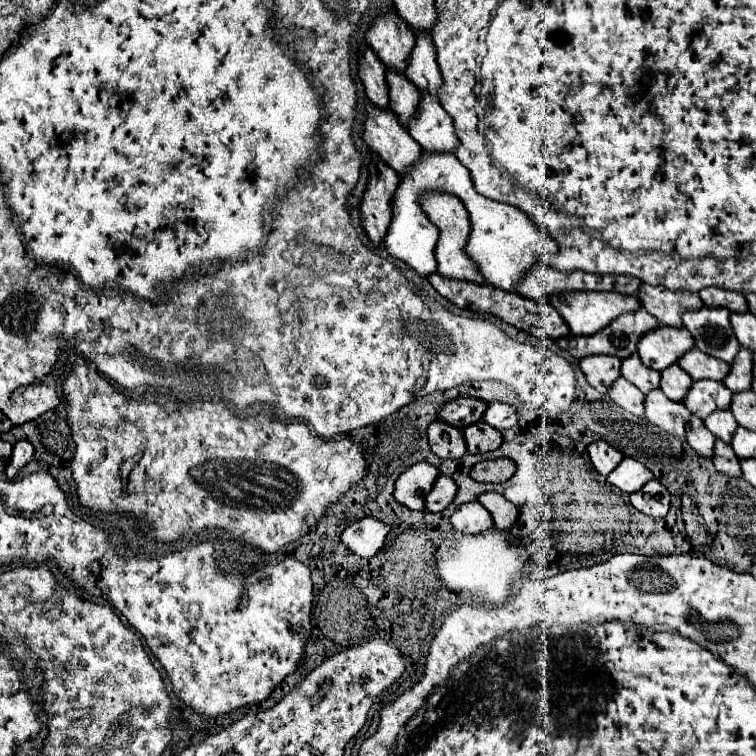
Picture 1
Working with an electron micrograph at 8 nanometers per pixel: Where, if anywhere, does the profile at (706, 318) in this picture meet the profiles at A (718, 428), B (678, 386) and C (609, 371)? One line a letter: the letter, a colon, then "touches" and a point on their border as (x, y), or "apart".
A: apart
B: apart
C: apart

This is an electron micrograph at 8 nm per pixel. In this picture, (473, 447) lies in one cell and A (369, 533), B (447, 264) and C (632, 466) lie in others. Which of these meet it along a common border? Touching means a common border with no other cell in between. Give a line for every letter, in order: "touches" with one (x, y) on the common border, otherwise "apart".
A: apart
B: apart
C: apart

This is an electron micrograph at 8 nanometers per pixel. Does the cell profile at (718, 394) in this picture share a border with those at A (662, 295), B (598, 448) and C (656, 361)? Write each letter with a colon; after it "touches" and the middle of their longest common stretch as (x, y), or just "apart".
A: apart
B: apart
C: apart

